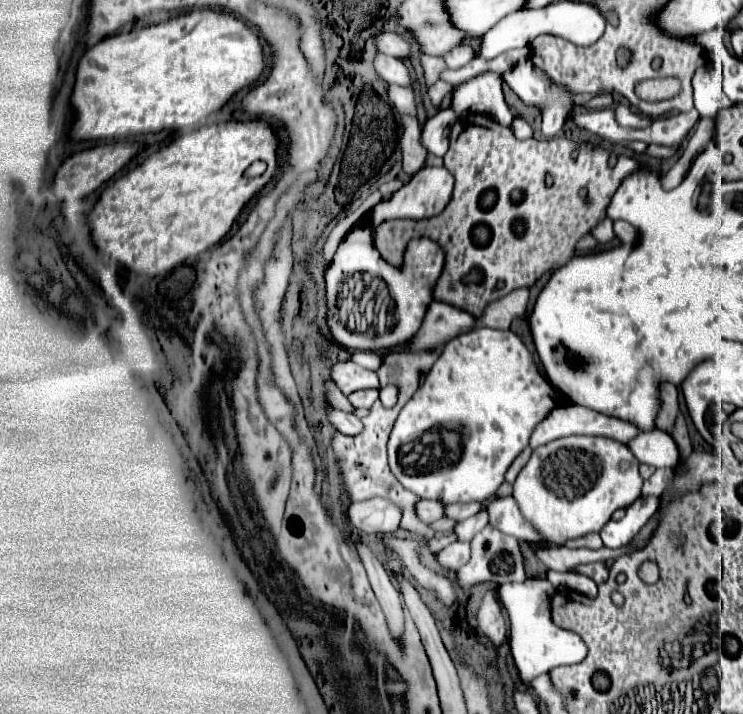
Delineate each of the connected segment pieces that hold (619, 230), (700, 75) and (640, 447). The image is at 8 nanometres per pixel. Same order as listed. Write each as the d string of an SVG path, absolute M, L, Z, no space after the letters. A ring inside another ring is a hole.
M616 221L614 223L614 231L616 231L616 237L622 243L636 243L636 239L638 239L638 231L626 221Z
M708 63L694 73L694 107L702 117L716 117L718 111L726 105L722 91L722 65Z
M646 431L628 443L632 453L640 463L652 467L676 467L678 465L678 447L666 431Z

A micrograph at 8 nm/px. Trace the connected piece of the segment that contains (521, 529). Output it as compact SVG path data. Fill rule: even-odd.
M512 495L492 499L488 505L488 513L490 513L490 523L496 525L502 533L514 535L520 541L528 541L528 543L544 541L542 535L538 535L538 531L534 531L532 523L528 523L524 519L524 515L520 513L520 507Z

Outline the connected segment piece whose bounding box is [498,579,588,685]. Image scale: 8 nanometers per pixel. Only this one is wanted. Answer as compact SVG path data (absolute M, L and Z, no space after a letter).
M526 579L524 583L504 583L498 589L500 599L510 615L510 649L518 667L520 681L528 685L534 677L544 675L560 665L580 663L588 655L588 647L582 637L574 631L558 627L550 617L550 601L554 597L554 587L548 579Z

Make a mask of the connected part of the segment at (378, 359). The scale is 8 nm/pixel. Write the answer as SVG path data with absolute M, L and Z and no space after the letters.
M354 351L352 353L352 361L356 361L358 365L366 367L366 369L378 369L382 365L382 361L386 359L388 353L380 355L380 353L372 353L372 351Z

